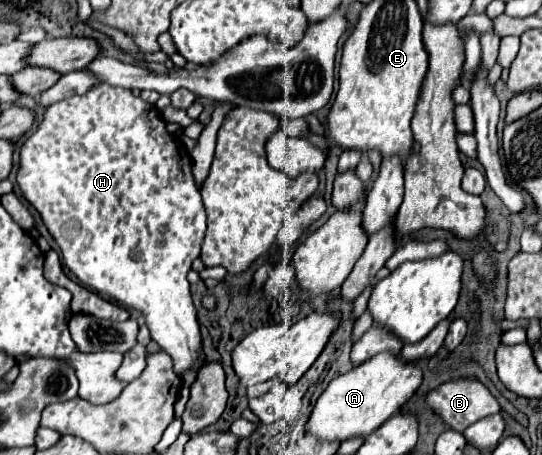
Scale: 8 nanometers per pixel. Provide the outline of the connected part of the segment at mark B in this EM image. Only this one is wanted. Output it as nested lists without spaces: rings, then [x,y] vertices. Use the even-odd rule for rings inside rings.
[[[453,381],[431,391],[427,405],[455,431],[465,431],[471,423],[501,411],[497,399],[479,381]]]

